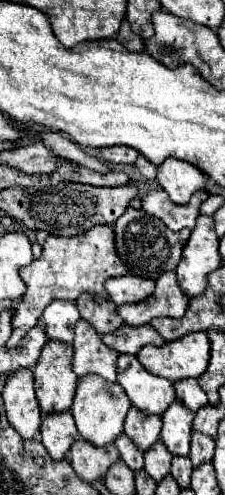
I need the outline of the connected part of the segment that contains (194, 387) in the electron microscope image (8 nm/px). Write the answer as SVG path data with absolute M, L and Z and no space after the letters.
M196 379L176 381L174 387L176 387L178 401L182 401L190 411L198 411L200 407L208 405L208 397L206 397L206 393L198 387L198 381L196 381Z

